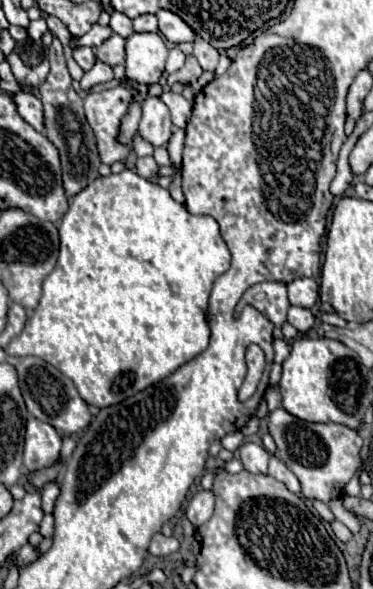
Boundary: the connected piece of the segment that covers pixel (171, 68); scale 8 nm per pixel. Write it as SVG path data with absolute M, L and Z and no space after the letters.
M174 46L170 50L170 56L168 56L168 60L166 60L166 72L176 72L176 70L180 70L182 66L184 66L184 60L186 60L186 56L184 56L184 52L178 48L178 46Z

